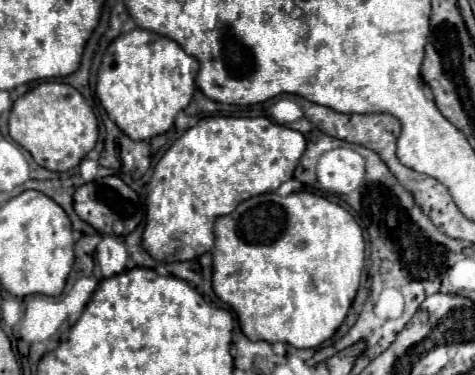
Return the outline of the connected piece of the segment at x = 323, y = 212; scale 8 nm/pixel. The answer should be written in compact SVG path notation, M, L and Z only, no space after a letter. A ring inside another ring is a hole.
M274 192L260 194L238 204L234 212L220 216L214 224L214 236L214 292L236 312L240 328L250 340L318 348L334 336L348 316L364 268L362 228L344 206L310 192L294 192L288 196Z

